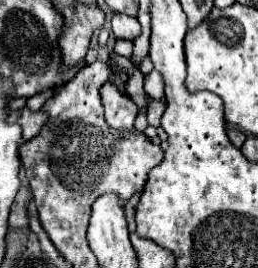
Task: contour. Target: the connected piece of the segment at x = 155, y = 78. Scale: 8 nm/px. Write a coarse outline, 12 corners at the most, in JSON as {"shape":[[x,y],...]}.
{"shape":[[151,71],[145,77],[145,93],[163,99],[163,79]]}

